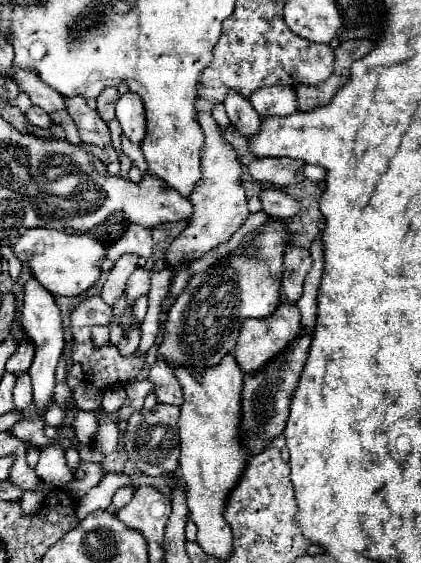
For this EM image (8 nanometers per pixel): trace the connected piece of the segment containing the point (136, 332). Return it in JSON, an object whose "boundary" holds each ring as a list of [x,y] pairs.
{"boundary":[[[134,327],[134,329],[130,329],[130,331],[122,337],[118,349],[120,349],[122,355],[132,355],[132,353],[138,349],[138,343],[140,343],[140,329]]]}

